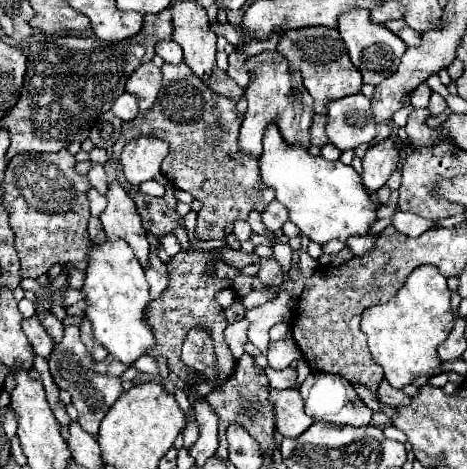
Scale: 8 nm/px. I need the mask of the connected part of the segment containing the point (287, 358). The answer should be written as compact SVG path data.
M288 336L284 340L278 340L278 342L270 342L268 362L274 370L284 370L300 358L302 358L302 352L300 352L300 348L298 348L298 344L294 342L292 336Z

